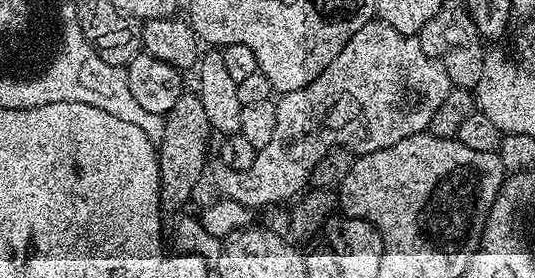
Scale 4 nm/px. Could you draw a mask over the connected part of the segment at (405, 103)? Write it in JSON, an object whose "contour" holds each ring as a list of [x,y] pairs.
{"contour":[[[372,20],[366,22],[345,44],[343,51],[305,88],[297,92],[282,95],[277,102],[277,128],[273,140],[269,140],[267,157],[267,182],[258,178],[258,173],[250,170],[232,170],[220,164],[213,173],[215,187],[222,197],[245,205],[252,212],[258,212],[262,206],[275,206],[278,202],[287,202],[291,197],[302,195],[311,181],[315,165],[326,154],[336,148],[346,148],[352,155],[377,152],[389,148],[414,134],[422,134],[430,127],[437,108],[445,104],[445,98],[453,89],[445,68],[435,62],[421,48],[418,37],[397,32],[389,24]]]}

